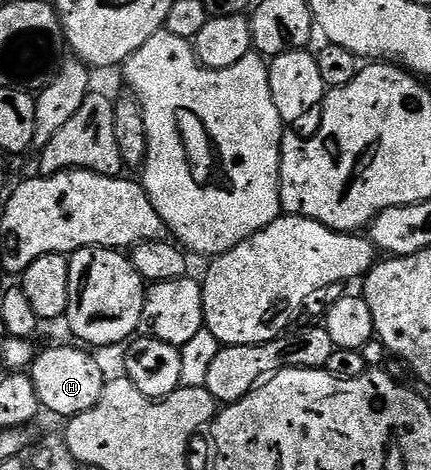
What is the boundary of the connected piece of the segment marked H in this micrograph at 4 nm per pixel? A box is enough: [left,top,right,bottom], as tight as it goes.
[27,345,107,419]

